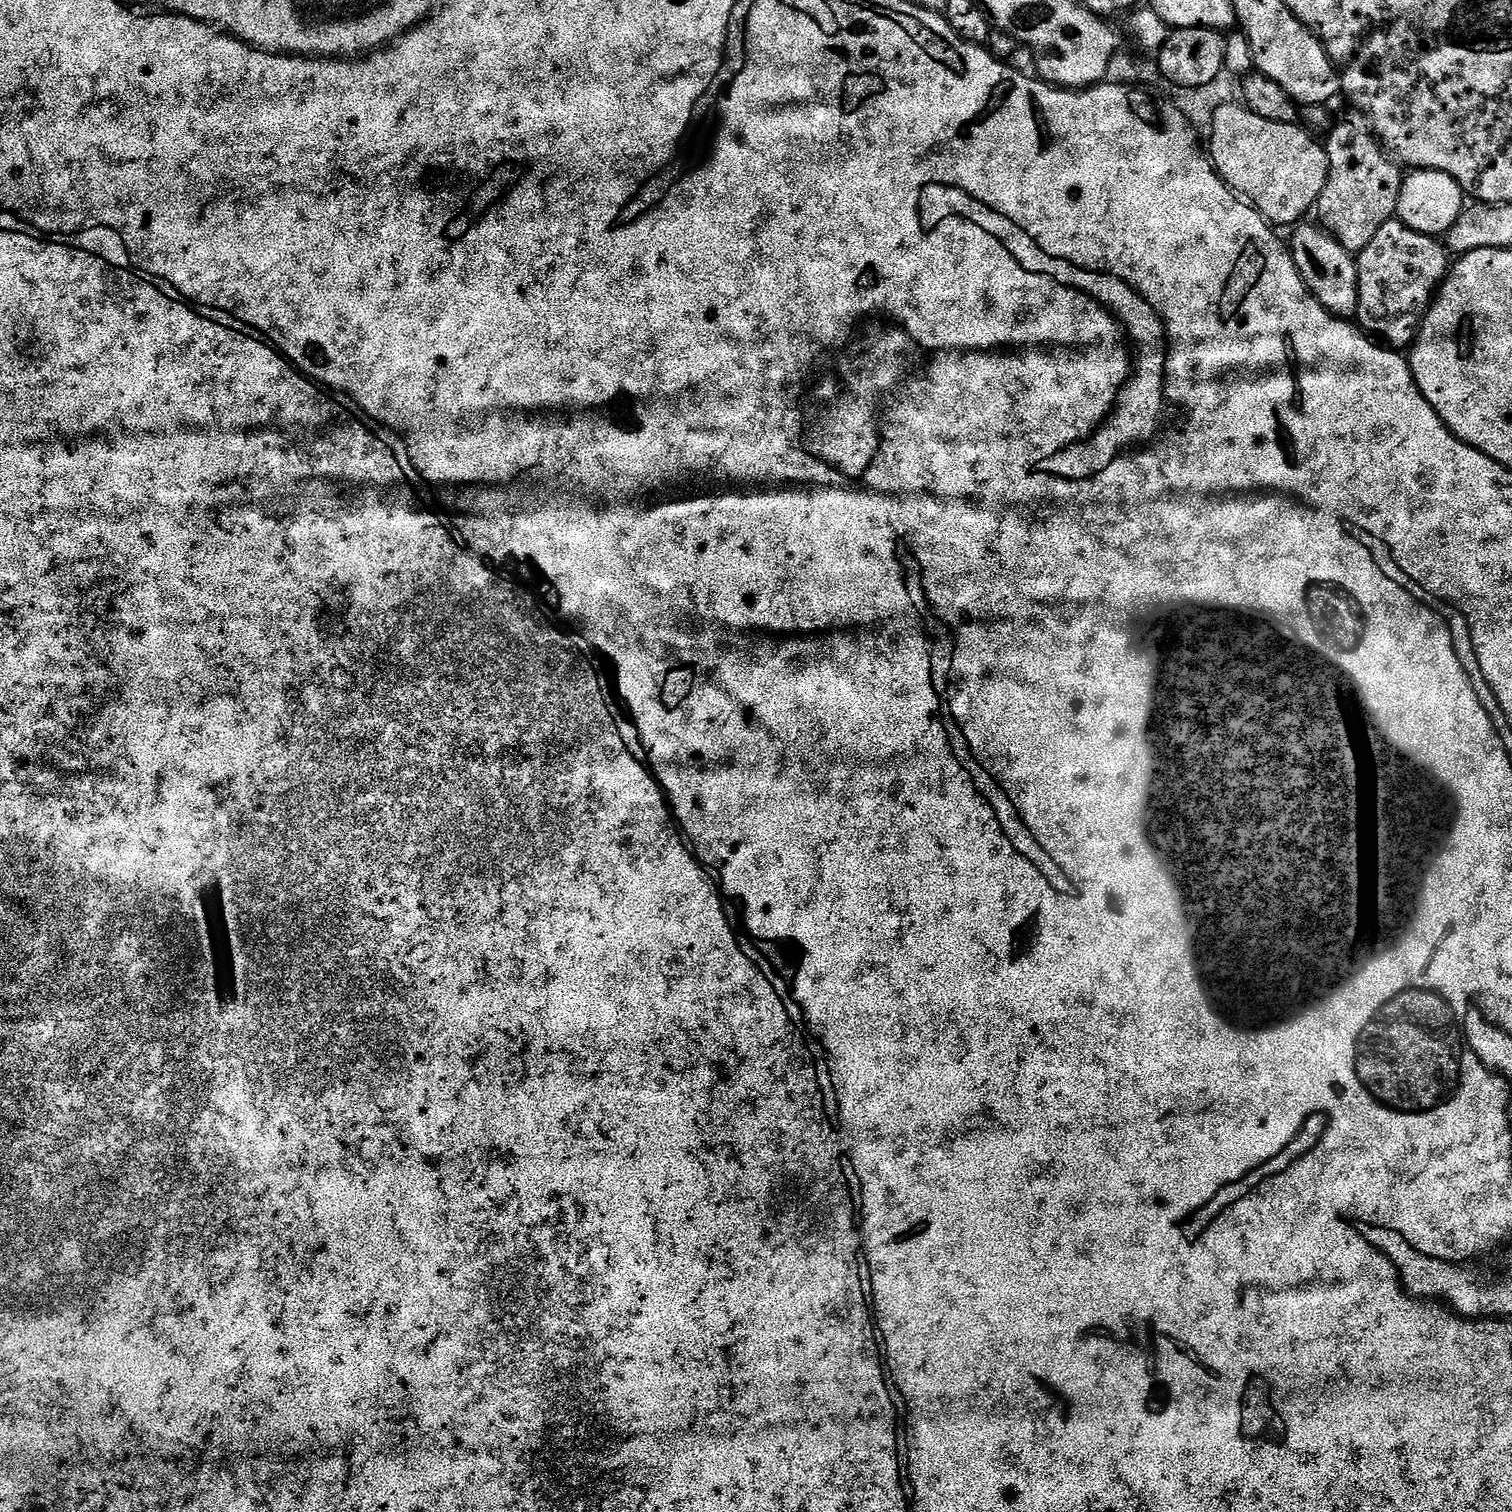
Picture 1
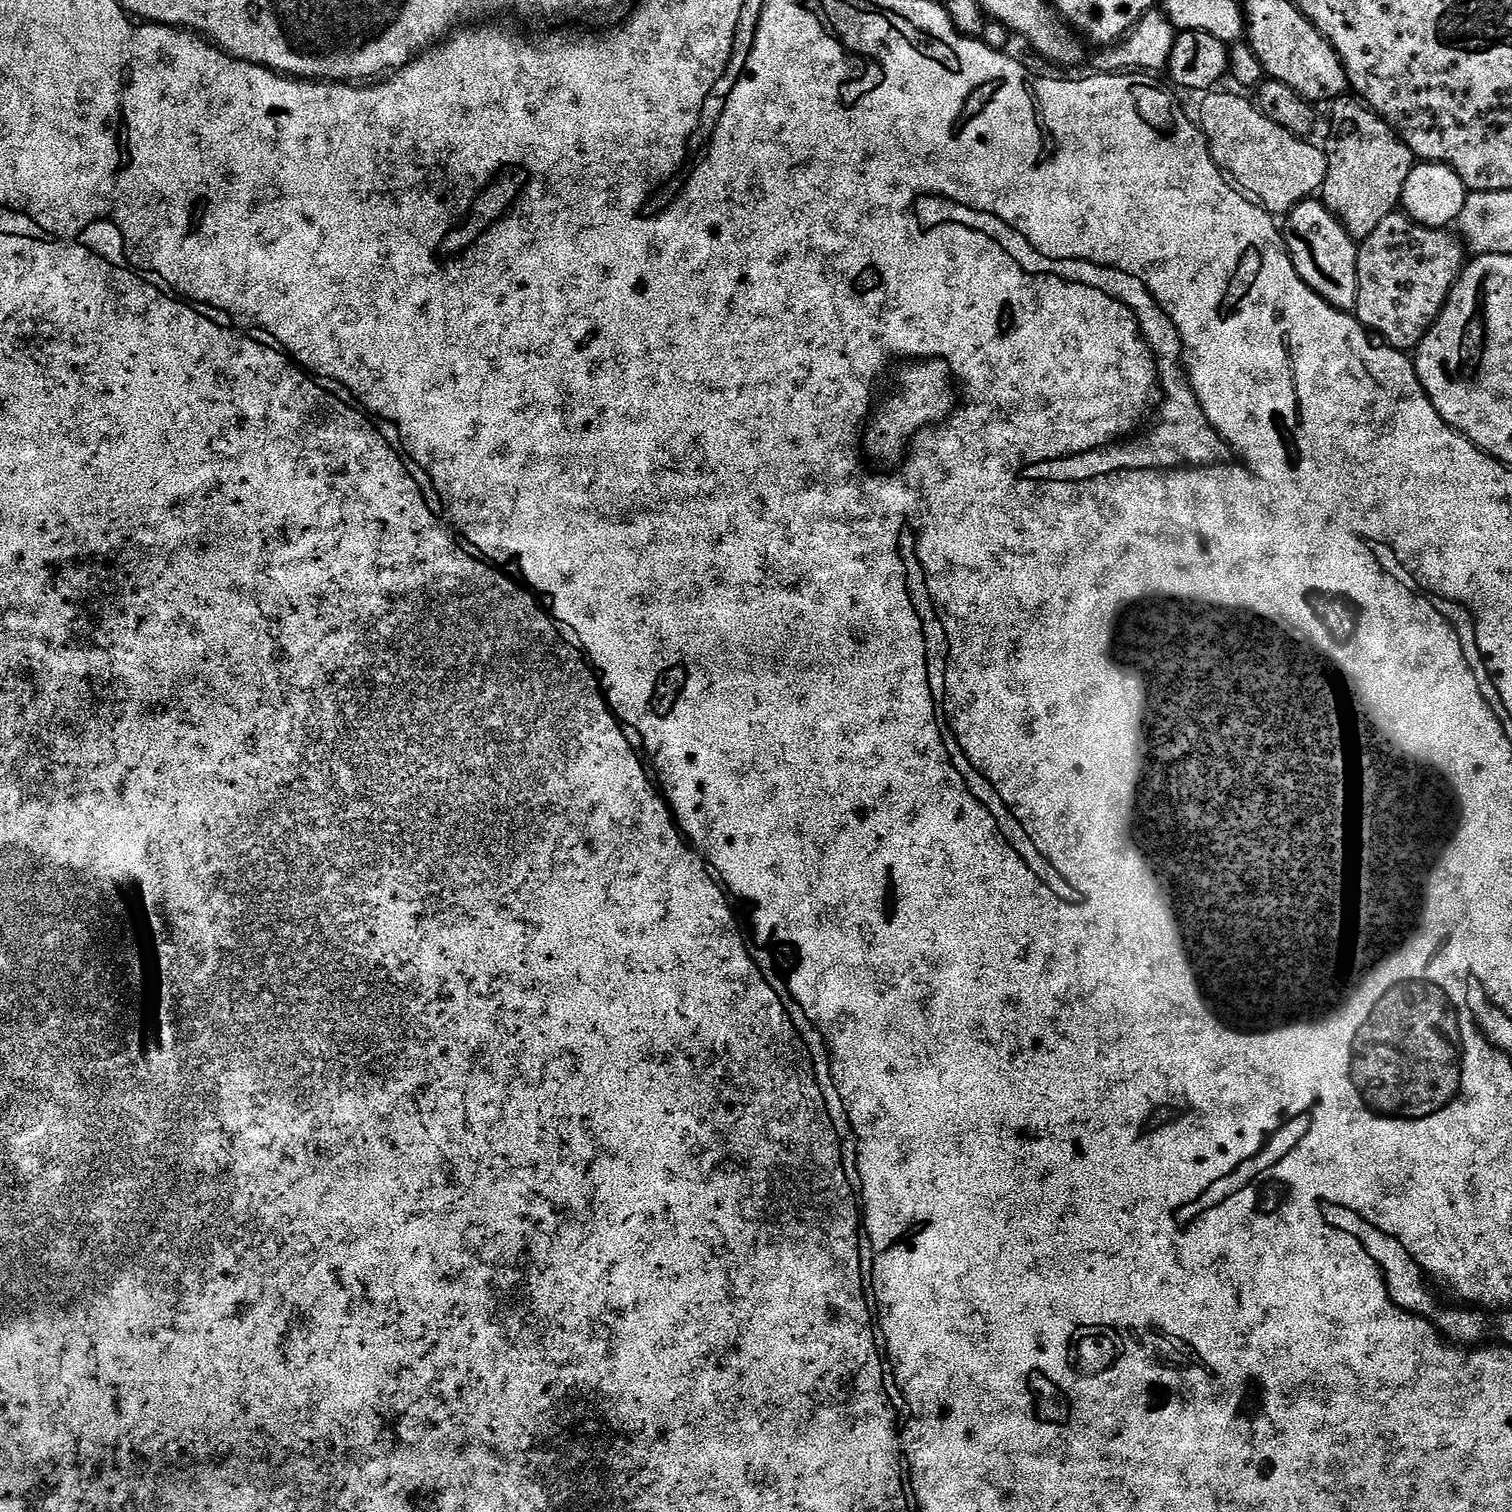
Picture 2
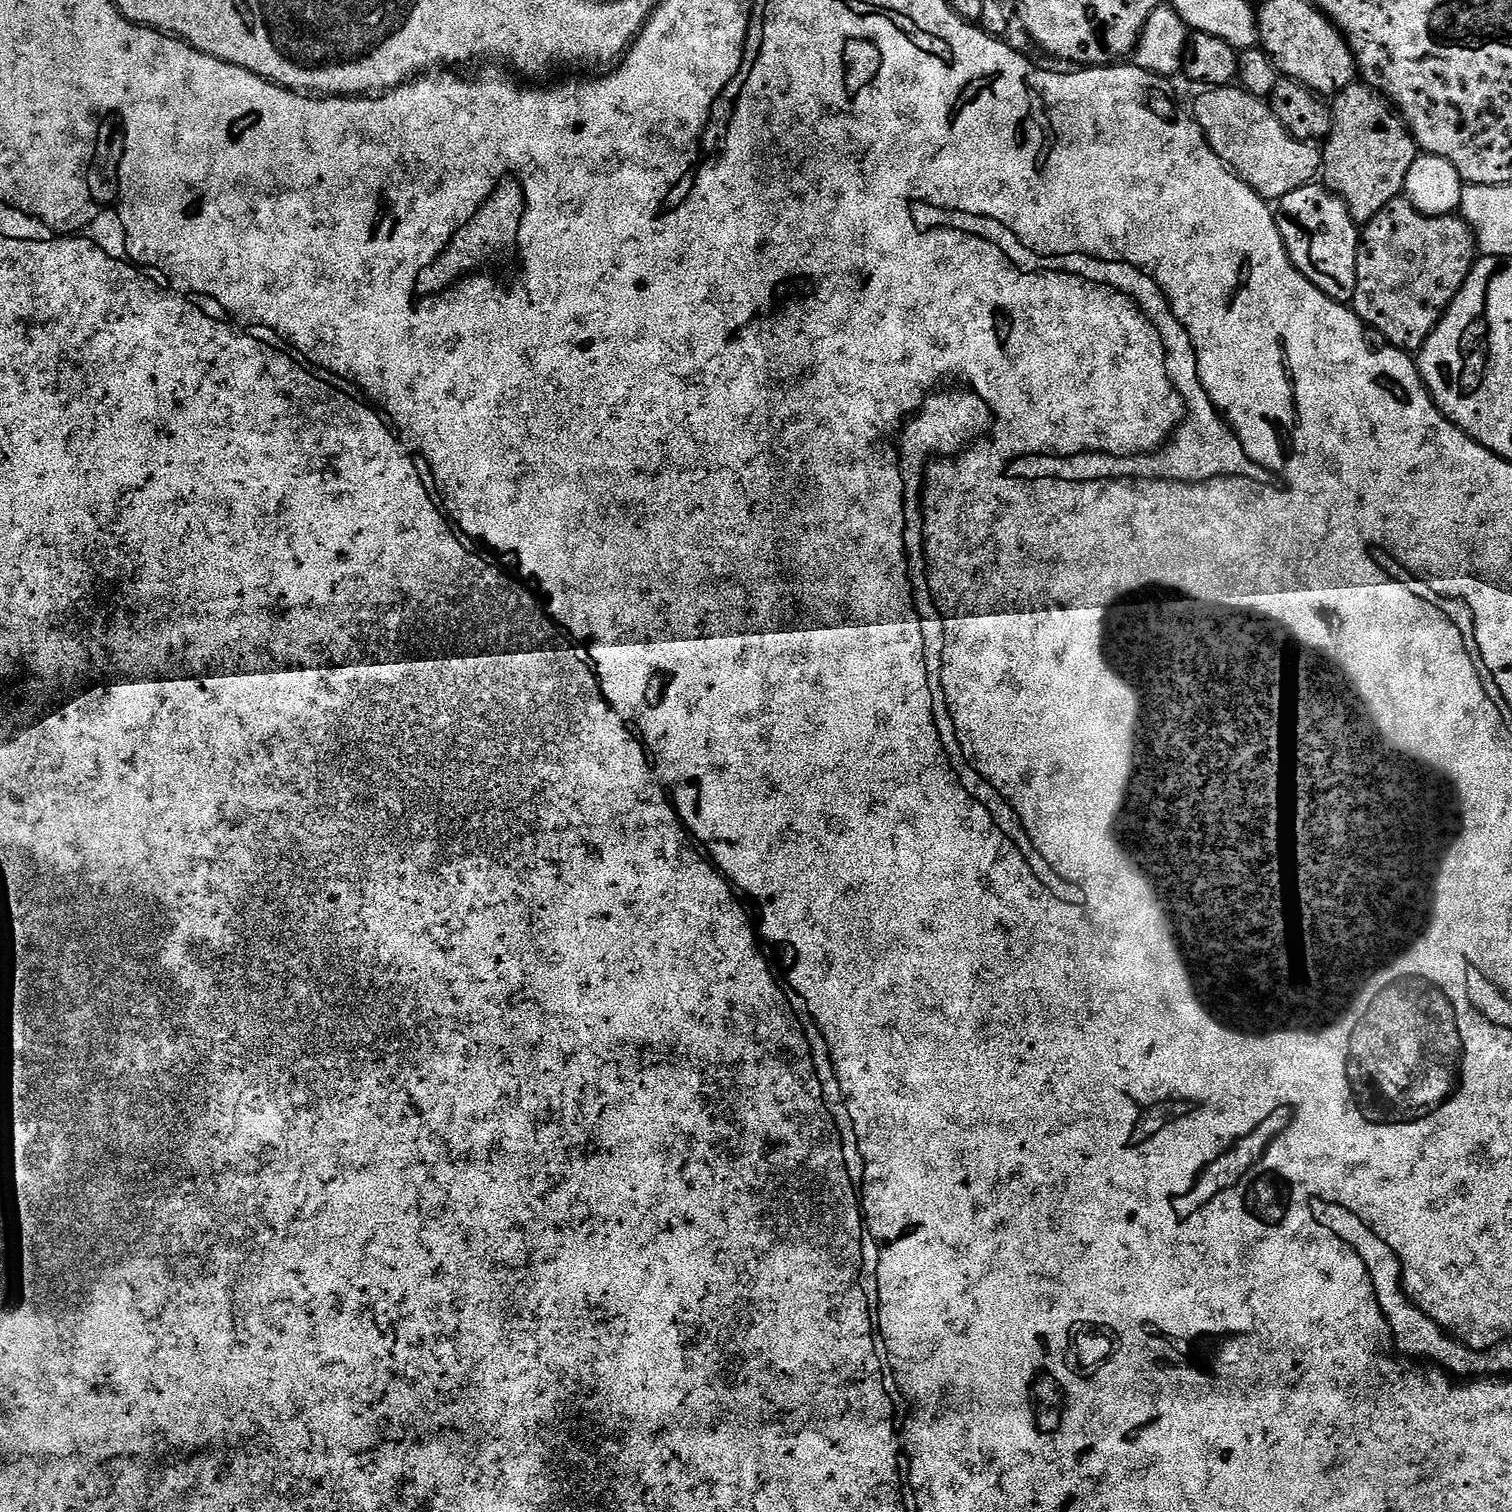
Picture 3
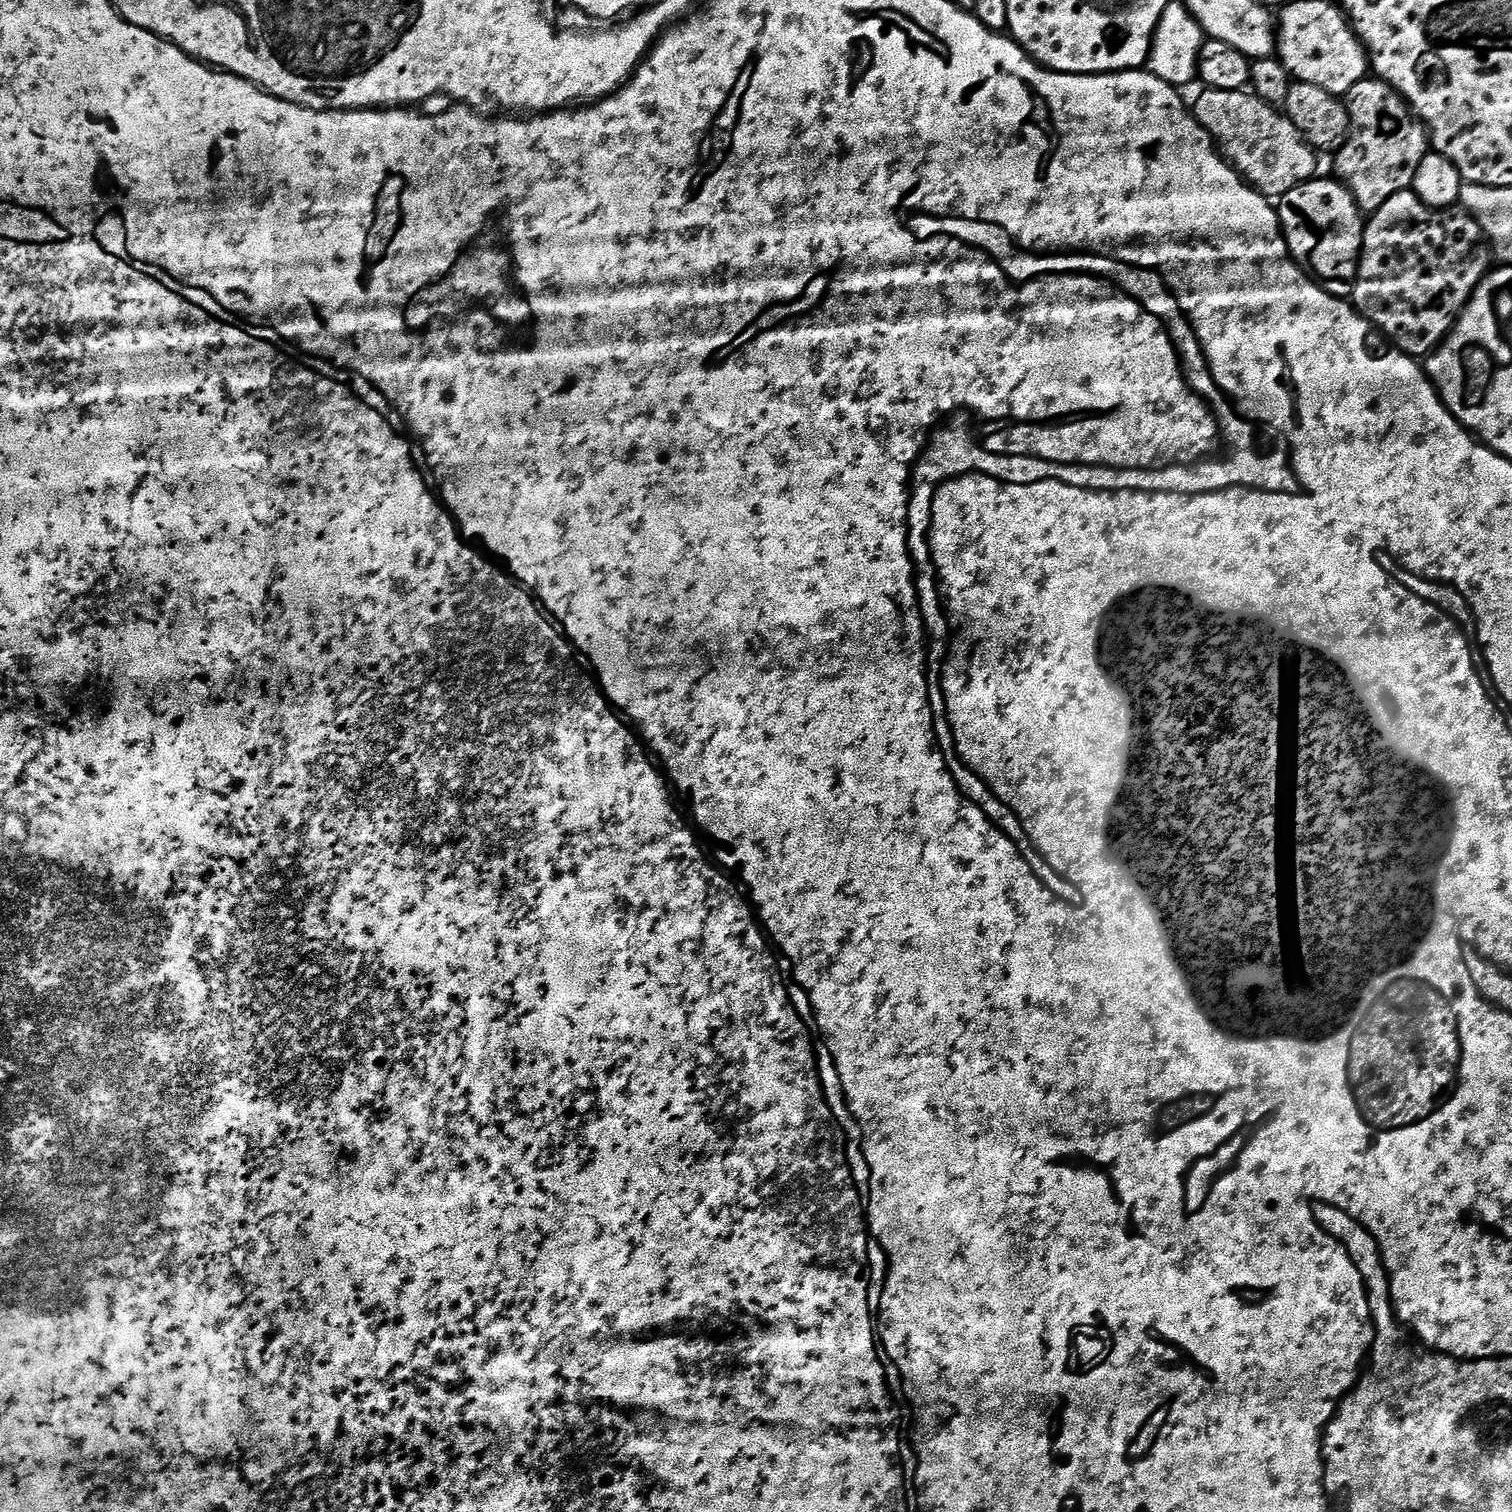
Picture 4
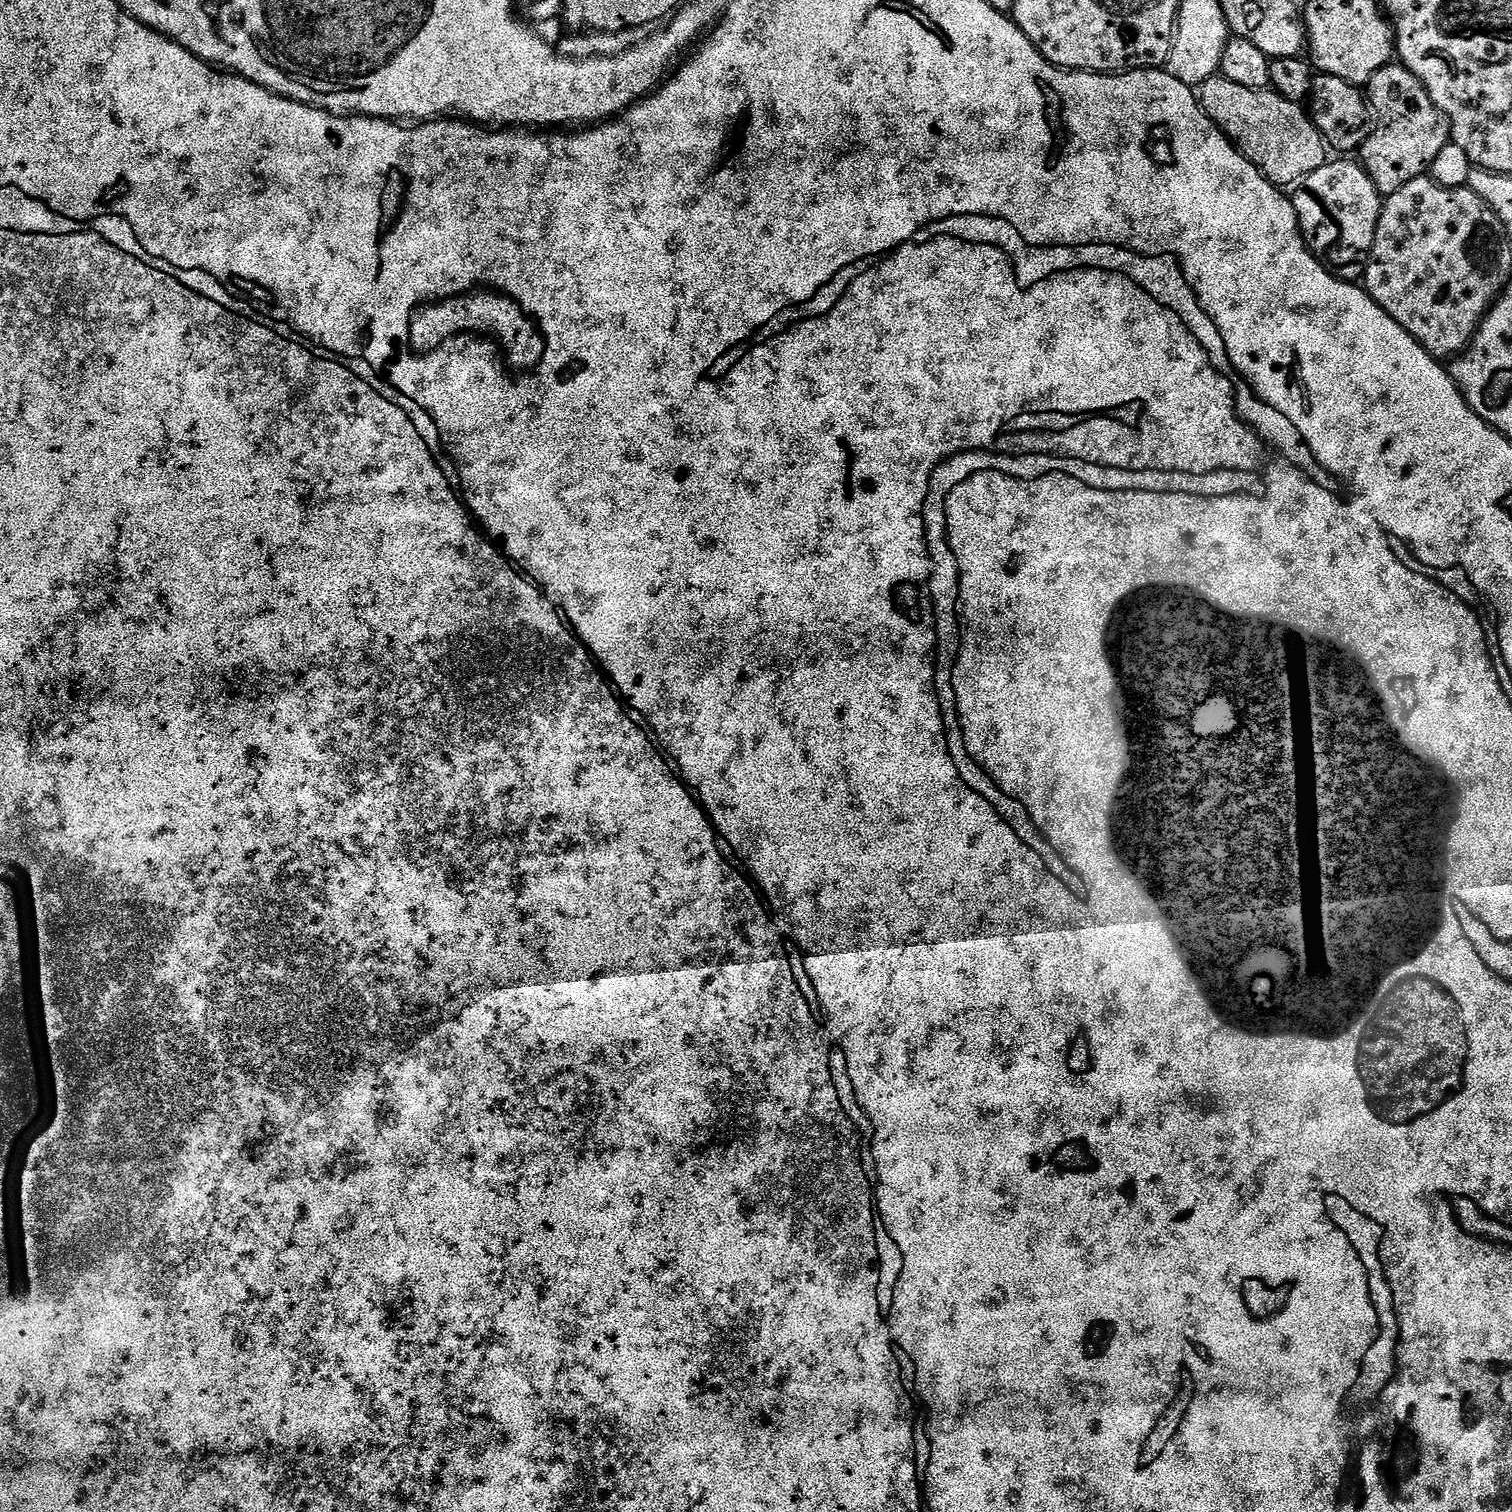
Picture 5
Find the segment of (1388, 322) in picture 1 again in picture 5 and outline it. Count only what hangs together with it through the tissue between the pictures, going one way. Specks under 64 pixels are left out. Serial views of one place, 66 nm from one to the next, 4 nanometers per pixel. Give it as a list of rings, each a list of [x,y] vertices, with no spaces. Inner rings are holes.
[[[1422,175],[1390,194],[1376,219],[1376,229],[1366,253],[1368,265],[1364,268],[1362,287],[1369,299],[1433,358],[1455,357],[1468,346],[1501,287],[1496,240],[1484,221],[1483,211],[1482,201],[1471,187],[1439,187],[1427,175]]]

